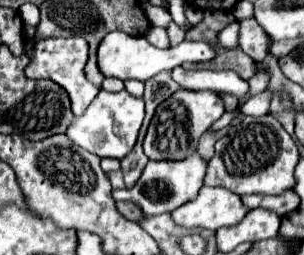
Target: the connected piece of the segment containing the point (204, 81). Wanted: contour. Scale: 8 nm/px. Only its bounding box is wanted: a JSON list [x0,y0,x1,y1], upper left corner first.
[172,67,248,99]

